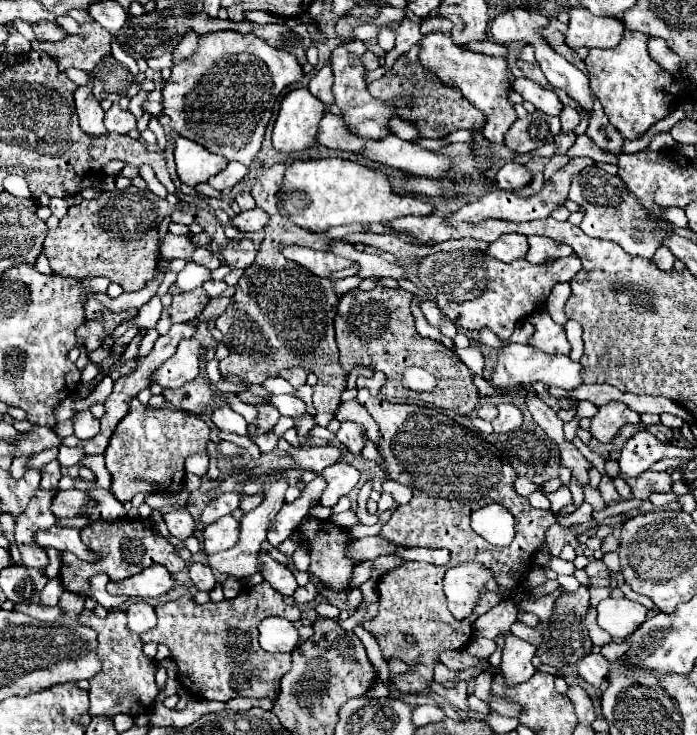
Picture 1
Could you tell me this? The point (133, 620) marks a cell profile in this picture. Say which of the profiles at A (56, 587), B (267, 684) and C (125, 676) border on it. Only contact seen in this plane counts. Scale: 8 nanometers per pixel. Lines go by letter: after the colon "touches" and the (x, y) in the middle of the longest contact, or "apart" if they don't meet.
A: apart
B: touches (156, 622)
C: touches (128, 627)

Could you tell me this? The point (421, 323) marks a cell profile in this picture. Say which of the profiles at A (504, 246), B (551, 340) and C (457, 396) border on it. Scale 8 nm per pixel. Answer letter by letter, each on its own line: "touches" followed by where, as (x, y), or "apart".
A: apart
B: apart
C: touches (416, 329)

